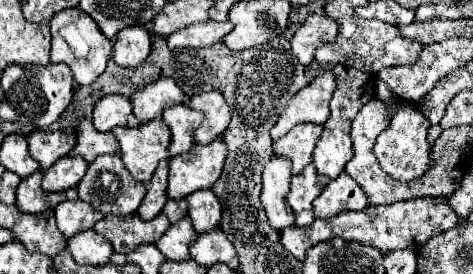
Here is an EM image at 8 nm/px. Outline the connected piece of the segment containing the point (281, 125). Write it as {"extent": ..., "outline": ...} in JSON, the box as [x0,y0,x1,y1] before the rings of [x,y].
{"extent":[271,68,335,140],"outline":[[[323,68],[311,84],[301,88],[291,98],[291,102],[279,116],[277,124],[271,128],[271,138],[279,140],[295,124],[301,124],[301,122],[325,124],[325,120],[329,118],[329,102],[331,102],[333,90],[335,90],[335,74],[333,70]]]}

